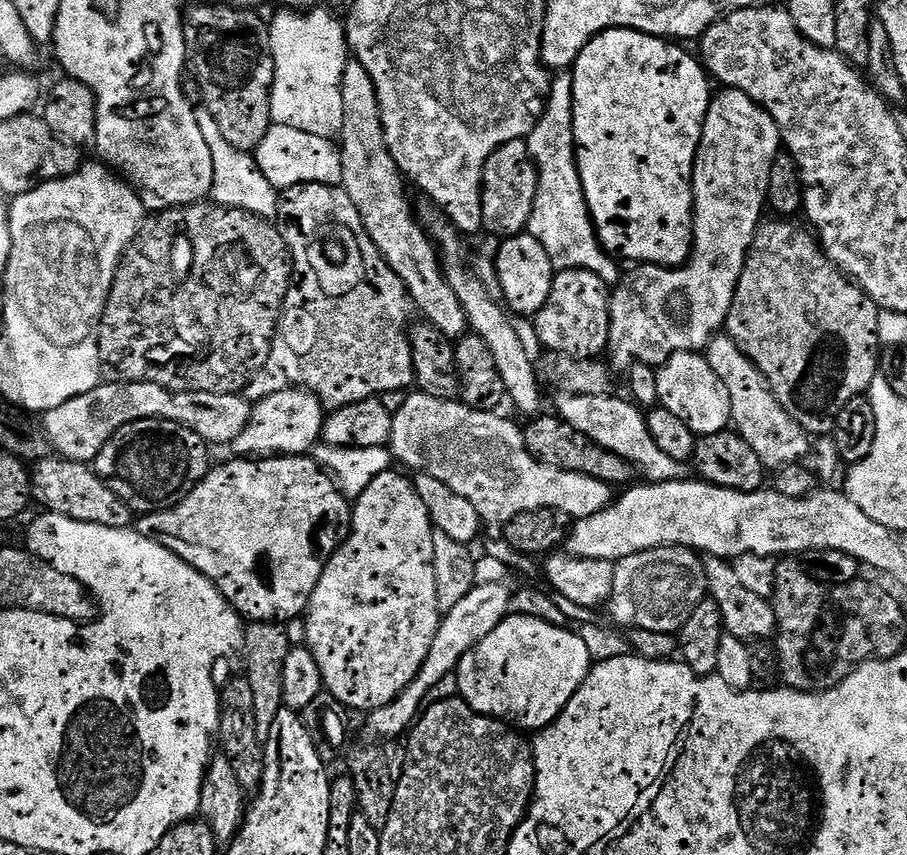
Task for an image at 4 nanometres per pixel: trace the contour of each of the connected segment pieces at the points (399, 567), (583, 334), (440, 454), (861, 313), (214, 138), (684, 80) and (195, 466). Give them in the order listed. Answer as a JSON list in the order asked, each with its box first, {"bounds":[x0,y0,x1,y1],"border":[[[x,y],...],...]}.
[{"bounds":[303,470,442,714],"border":[[[389,470],[378,474],[362,494],[355,497],[352,510],[352,530],[348,539],[340,545],[337,552],[329,558],[328,564],[324,567],[322,578],[318,586],[314,586],[314,594],[308,603],[308,611],[303,617],[304,636],[306,647],[312,652],[314,661],[318,664],[323,680],[323,691],[334,697],[337,702],[344,704],[349,710],[357,708],[361,714],[373,712],[375,708],[386,706],[410,686],[410,682],[422,670],[422,662],[426,662],[426,654],[430,654],[430,642],[434,642],[434,634],[438,634],[438,626],[442,614],[438,610],[438,590],[434,587],[434,527],[426,505],[416,493],[413,481],[407,476],[399,476],[396,470]]]},{"bounds":[534,268,610,360],"border":[[[566,268],[557,271],[550,298],[534,318],[536,333],[548,352],[573,356],[579,360],[594,360],[605,355],[610,338],[610,288],[590,274],[590,270]]]},{"bounds":[390,390,613,526],"border":[[[419,390],[408,395],[403,397],[404,405],[398,410],[395,409],[392,418],[390,451],[393,457],[399,463],[401,460],[406,467],[413,468],[413,473],[424,473],[438,478],[438,481],[444,482],[450,490],[454,490],[455,494],[462,495],[474,506],[485,525],[503,526],[510,522],[510,518],[526,514],[526,510],[543,508],[557,508],[570,518],[580,520],[588,515],[598,514],[613,502],[613,489],[602,481],[539,464],[526,446],[519,423],[516,425],[514,421],[507,420],[495,411],[483,412],[471,409],[459,399],[430,398],[430,394]]]},{"bounds":[726,218,882,438],"border":[[[788,218],[771,219],[765,219],[761,223],[756,232],[756,237],[753,239],[753,244],[748,251],[744,269],[738,278],[734,302],[730,306],[726,335],[736,343],[738,350],[742,350],[742,354],[746,354],[746,358],[754,361],[760,373],[766,378],[766,382],[770,386],[774,398],[778,398],[778,402],[782,402],[786,414],[790,414],[790,418],[794,418],[794,422],[798,422],[798,426],[802,426],[805,432],[819,438],[819,436],[826,435],[827,432],[828,435],[835,433],[836,419],[838,418],[838,414],[842,414],[846,402],[865,395],[878,374],[878,357],[882,352],[880,335],[878,334],[878,318],[882,310],[857,284],[849,280],[839,268],[835,268],[831,264],[827,254],[820,247],[819,240],[816,239],[815,235],[803,223],[801,223],[802,225],[796,224],[800,222],[793,222]]]},{"bounds":[195,107,281,221],"border":[[[197,107],[195,113],[198,118],[198,130],[202,130],[202,138],[206,138],[206,146],[210,146],[210,158],[214,158],[211,199],[215,203],[221,204],[223,208],[241,208],[264,220],[275,221],[281,215],[278,210],[280,201],[278,190],[274,186],[270,186],[266,174],[262,174],[255,155],[230,146],[230,142],[226,142],[226,138],[222,138],[222,130],[219,128],[218,122],[214,122],[214,114],[210,114],[208,108]]]},{"bounds":[572,28,713,268],"border":[[[611,28],[596,36],[578,54],[572,65],[572,85],[574,86],[574,142],[576,143],[576,165],[582,178],[582,190],[586,194],[586,206],[592,215],[592,225],[596,227],[596,237],[605,252],[613,258],[636,260],[637,265],[656,264],[659,268],[678,268],[687,264],[692,257],[694,234],[694,194],[692,193],[692,175],[695,172],[696,151],[699,149],[702,130],[706,122],[708,105],[713,93],[708,92],[710,77],[701,61],[687,52],[687,47],[669,42],[659,36],[647,36],[644,32],[635,32],[632,28]]]},{"bounds":[94,420,210,514],"border":[[[143,420],[122,426],[102,446],[94,467],[106,486],[130,505],[133,513],[147,514],[177,508],[199,486],[210,470],[208,452],[210,445],[178,422]]]}]

